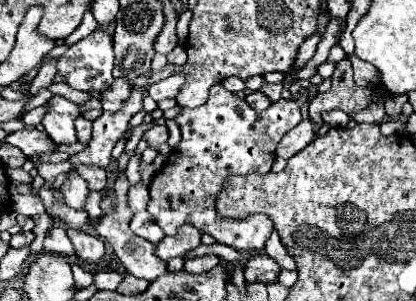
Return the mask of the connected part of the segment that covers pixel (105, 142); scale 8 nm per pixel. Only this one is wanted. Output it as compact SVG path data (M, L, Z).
M134 87L130 99L126 101L124 109L118 113L108 113L104 111L96 121L94 121L94 129L92 129L92 139L86 145L84 151L70 155L70 163L74 167L78 165L96 165L106 169L110 163L110 153L114 149L114 145L118 143L118 139L126 133L130 117L134 113L138 113L142 109L142 89Z

